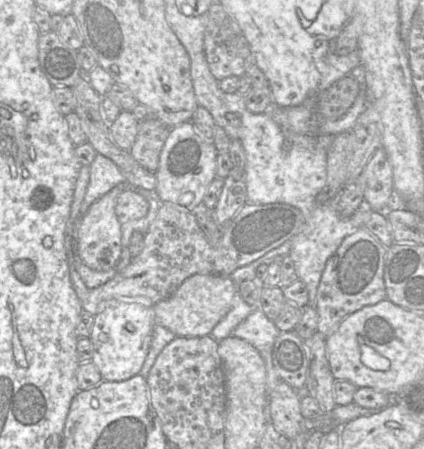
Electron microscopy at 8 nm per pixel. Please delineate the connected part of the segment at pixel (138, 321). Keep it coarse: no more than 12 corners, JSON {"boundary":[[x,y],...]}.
{"boundary":[[113,305],[94,316],[92,361],[104,381],[140,373],[153,307]]}

